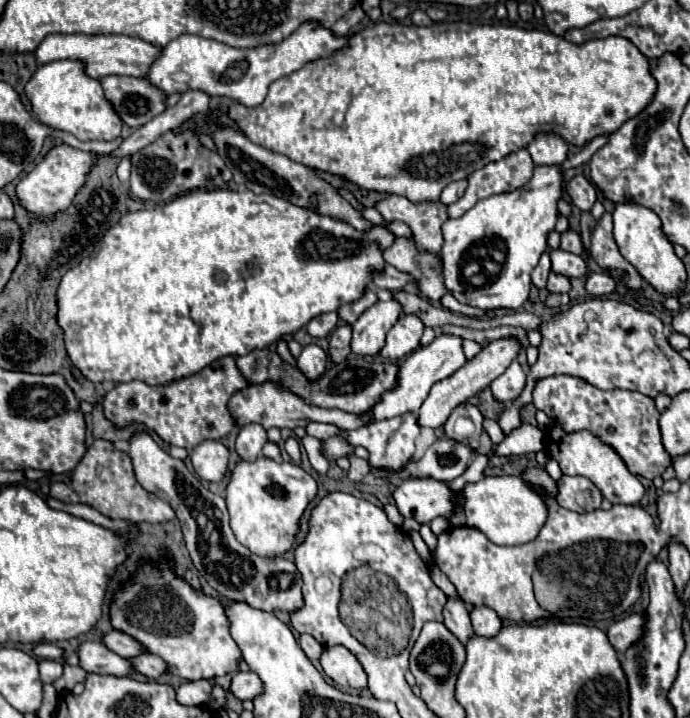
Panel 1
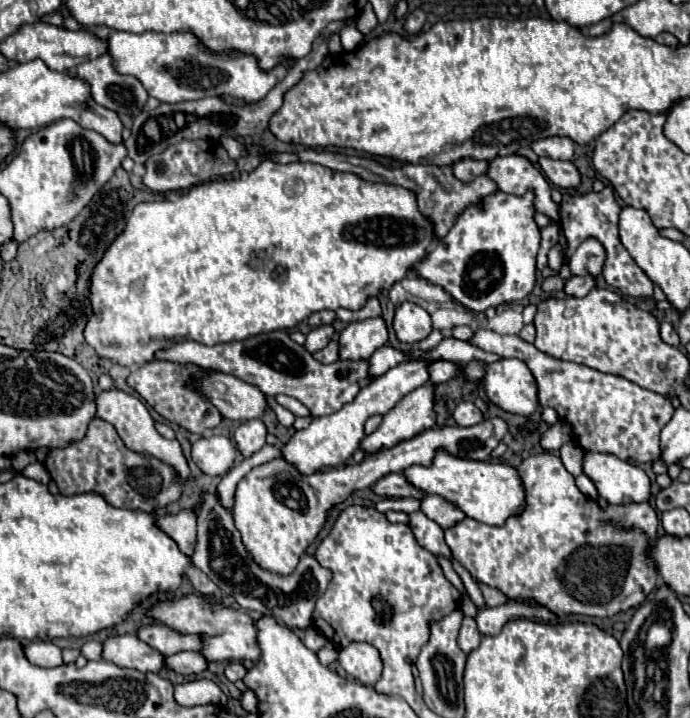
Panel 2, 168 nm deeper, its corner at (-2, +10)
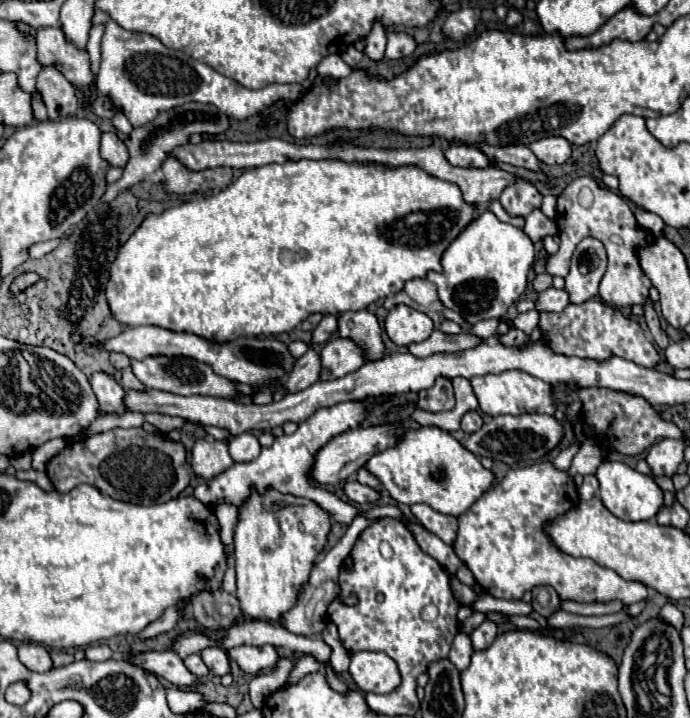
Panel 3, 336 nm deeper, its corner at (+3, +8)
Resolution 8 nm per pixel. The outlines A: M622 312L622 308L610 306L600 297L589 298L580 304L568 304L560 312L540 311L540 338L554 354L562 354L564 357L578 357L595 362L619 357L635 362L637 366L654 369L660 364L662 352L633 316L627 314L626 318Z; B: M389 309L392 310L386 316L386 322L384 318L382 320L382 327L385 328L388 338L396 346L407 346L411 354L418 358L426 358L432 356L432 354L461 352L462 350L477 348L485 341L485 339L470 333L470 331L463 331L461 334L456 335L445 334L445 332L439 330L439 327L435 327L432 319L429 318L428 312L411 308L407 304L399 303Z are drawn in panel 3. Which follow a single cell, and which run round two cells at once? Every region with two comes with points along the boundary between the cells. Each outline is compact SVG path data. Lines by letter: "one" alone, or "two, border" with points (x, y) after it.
A: one
B: two, border (435, 327), (428, 337), (411, 343), (407, 347)

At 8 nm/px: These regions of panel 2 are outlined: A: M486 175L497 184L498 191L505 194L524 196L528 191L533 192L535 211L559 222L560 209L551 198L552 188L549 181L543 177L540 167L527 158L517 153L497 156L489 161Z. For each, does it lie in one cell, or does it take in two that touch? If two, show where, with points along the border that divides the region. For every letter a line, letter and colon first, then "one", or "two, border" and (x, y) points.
A: one

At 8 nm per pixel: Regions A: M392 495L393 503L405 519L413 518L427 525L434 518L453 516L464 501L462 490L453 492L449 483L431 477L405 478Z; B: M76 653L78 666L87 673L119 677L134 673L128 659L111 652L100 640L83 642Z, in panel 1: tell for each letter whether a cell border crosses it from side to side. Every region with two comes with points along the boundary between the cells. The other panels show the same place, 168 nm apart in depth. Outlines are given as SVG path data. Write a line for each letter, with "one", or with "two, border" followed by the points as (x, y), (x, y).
A: one
B: one

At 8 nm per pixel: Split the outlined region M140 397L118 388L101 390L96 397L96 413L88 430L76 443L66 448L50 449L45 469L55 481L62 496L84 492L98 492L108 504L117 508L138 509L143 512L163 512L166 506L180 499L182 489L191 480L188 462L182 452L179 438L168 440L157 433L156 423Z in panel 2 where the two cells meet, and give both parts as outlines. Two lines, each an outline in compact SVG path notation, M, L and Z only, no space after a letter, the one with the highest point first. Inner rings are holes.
M113 387L109 388L109 390L101 390L98 393L94 418L105 420L105 422L109 422L109 424L115 427L126 448L146 455L154 455L154 457L163 460L163 462L170 464L170 467L181 476L185 485L189 484L191 480L190 469L182 452L181 440L179 438L168 440L163 438L161 434L158 434L155 428L156 423L147 409L140 397L135 397Z
M94 418L88 430L76 443L66 448L50 449L45 469L55 481L62 496L98 492L108 504L117 508L138 509L143 512L163 512L166 506L180 499L186 486L170 464L154 455L126 448L117 430L109 422Z

